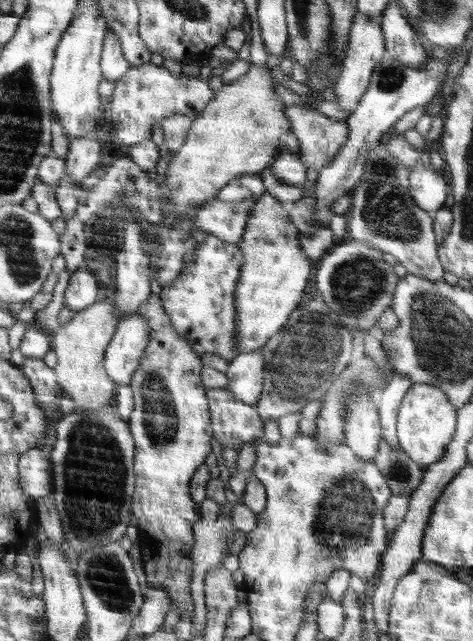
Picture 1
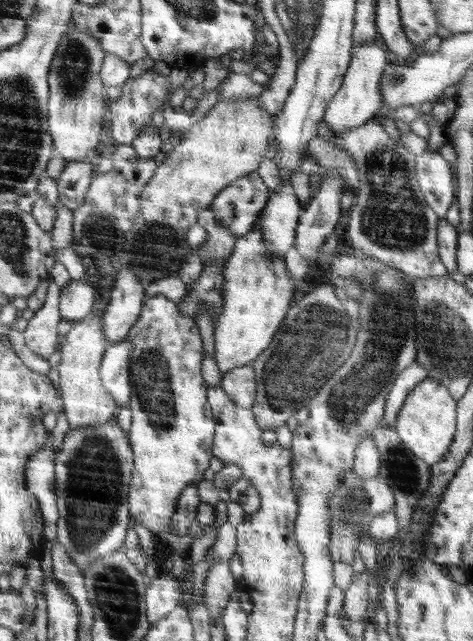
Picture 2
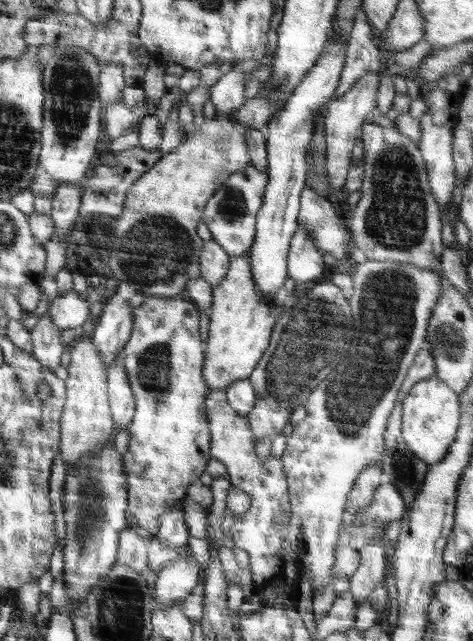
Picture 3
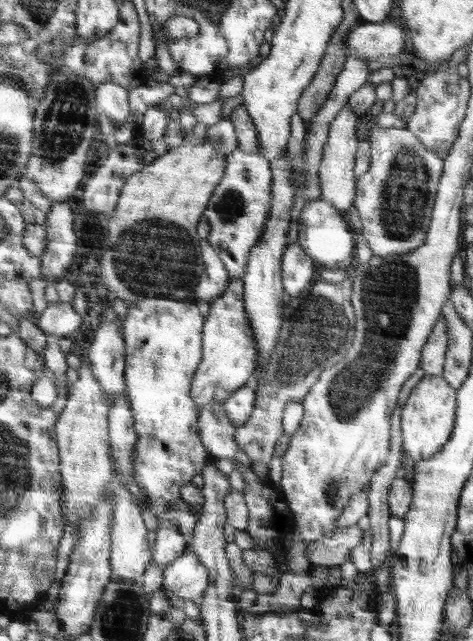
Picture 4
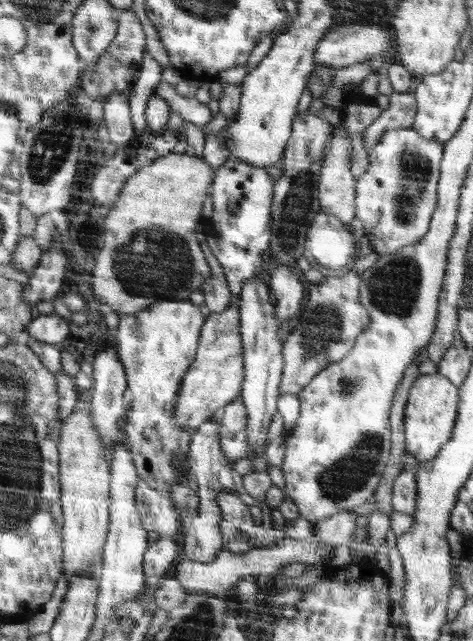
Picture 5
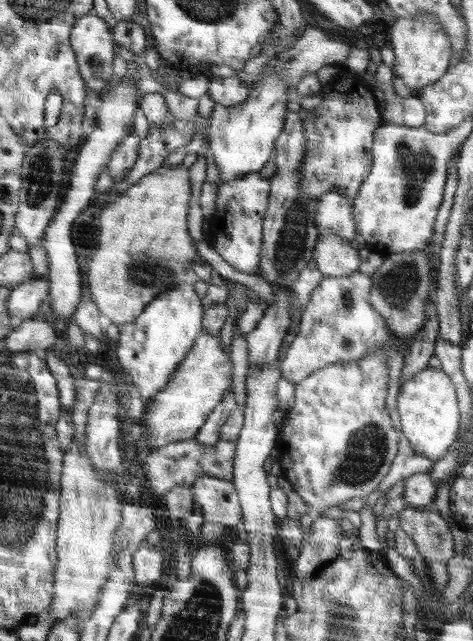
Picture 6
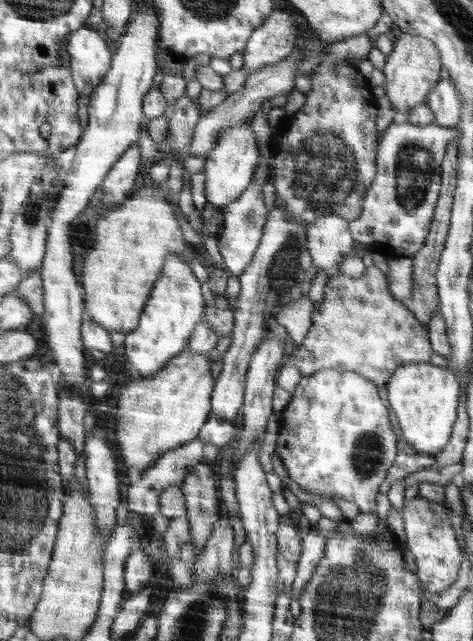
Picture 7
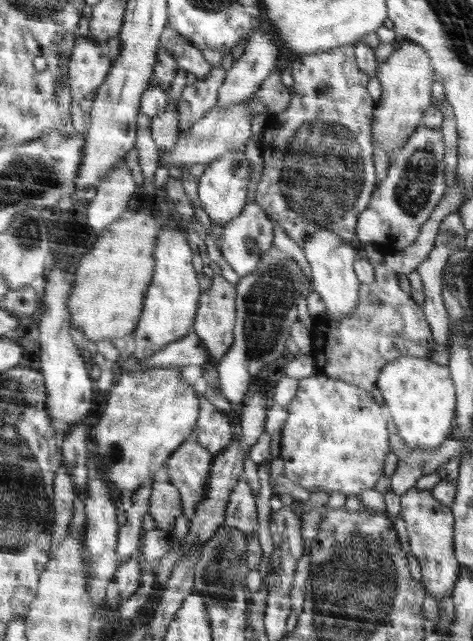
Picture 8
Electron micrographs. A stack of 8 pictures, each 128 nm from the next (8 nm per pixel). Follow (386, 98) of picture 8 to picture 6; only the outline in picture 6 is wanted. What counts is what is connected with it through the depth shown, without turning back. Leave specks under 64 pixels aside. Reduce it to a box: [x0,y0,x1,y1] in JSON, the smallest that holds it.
[391,15,450,96]

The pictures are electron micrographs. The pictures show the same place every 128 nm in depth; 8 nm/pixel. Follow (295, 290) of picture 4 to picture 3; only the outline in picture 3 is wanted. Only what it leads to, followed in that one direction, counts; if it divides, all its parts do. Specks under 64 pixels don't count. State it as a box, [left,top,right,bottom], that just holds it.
[288,227,326,290]

